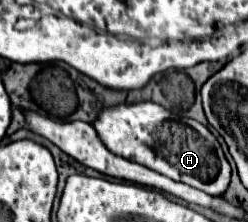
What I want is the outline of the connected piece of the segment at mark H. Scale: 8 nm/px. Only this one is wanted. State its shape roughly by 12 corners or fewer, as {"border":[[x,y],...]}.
{"border":[[153,101],[105,107],[109,151],[221,195],[231,167],[201,123]]}

